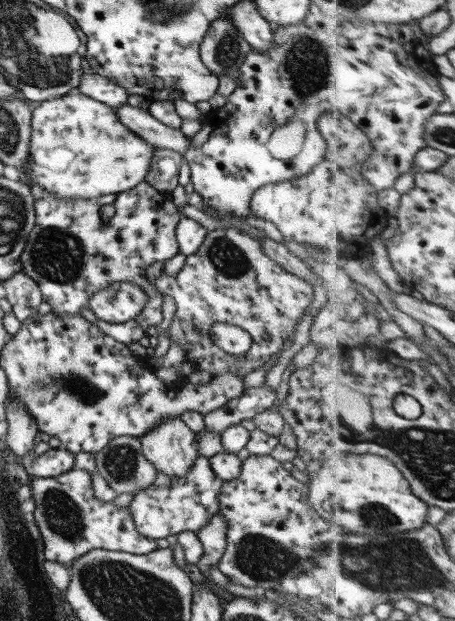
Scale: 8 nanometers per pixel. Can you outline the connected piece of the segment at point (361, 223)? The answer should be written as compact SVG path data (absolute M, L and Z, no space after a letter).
M324 114L318 126L320 126L320 134L326 138L328 144L326 148L330 148L324 162L318 162L306 177L258 188L252 195L250 212L258 218L276 224L285 240L322 248L326 252L334 252L336 257L342 252L347 262L358 263L370 258L372 242L388 228L391 217L386 212L386 208L380 204L380 191L371 180L365 178L365 165L376 152L374 141L367 131L344 114Z

